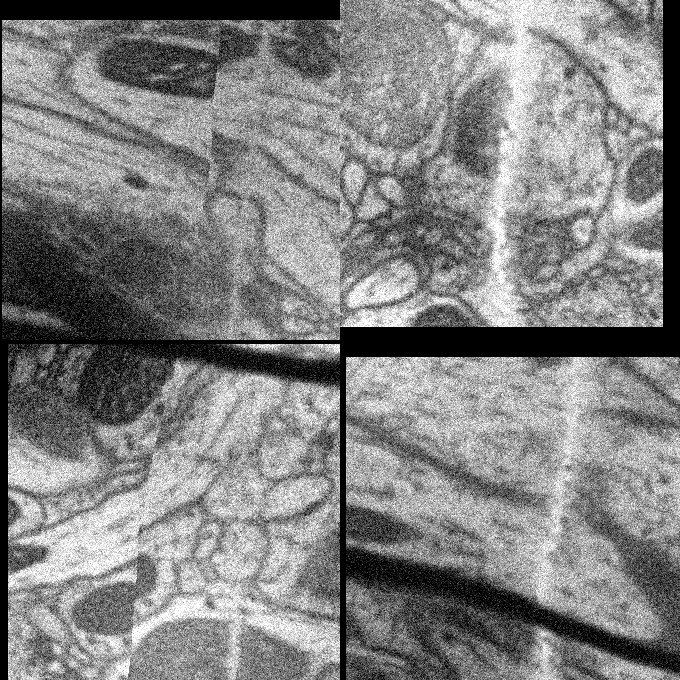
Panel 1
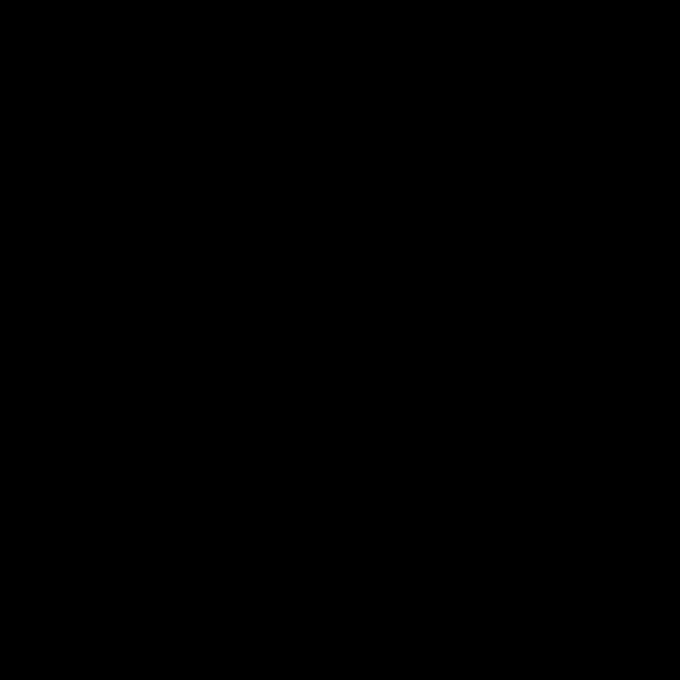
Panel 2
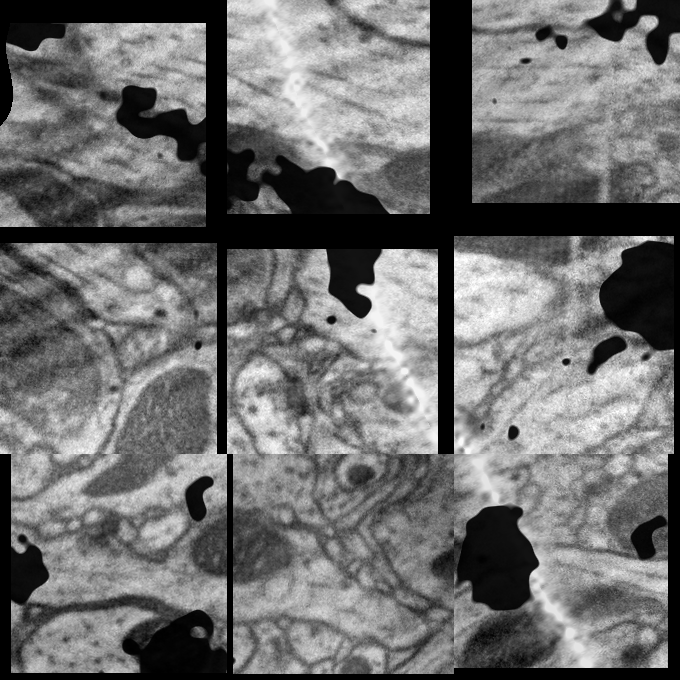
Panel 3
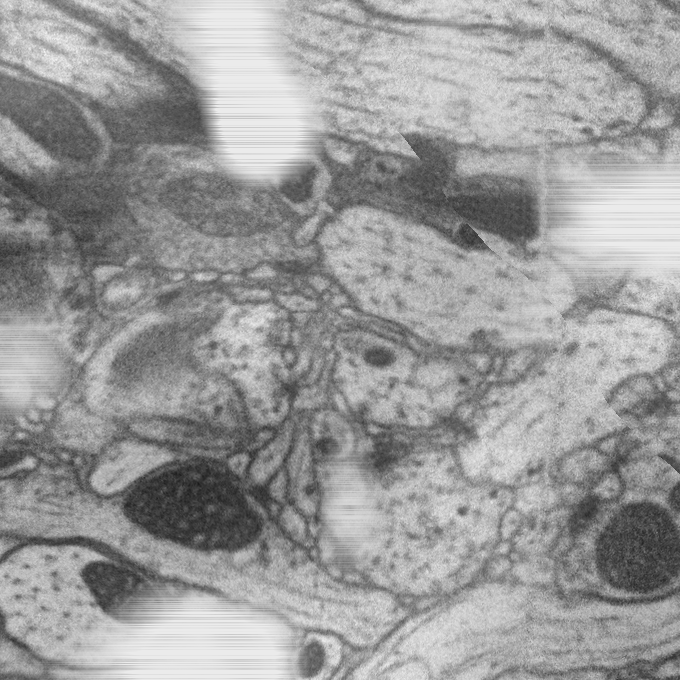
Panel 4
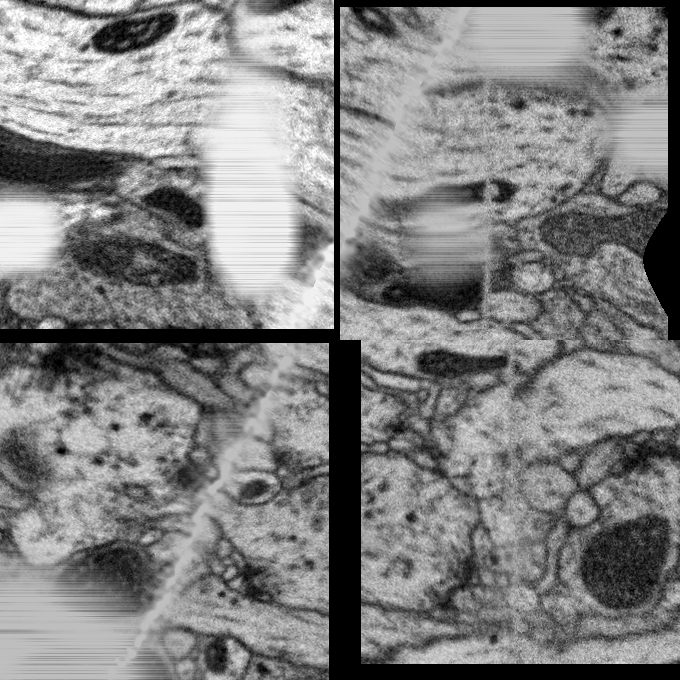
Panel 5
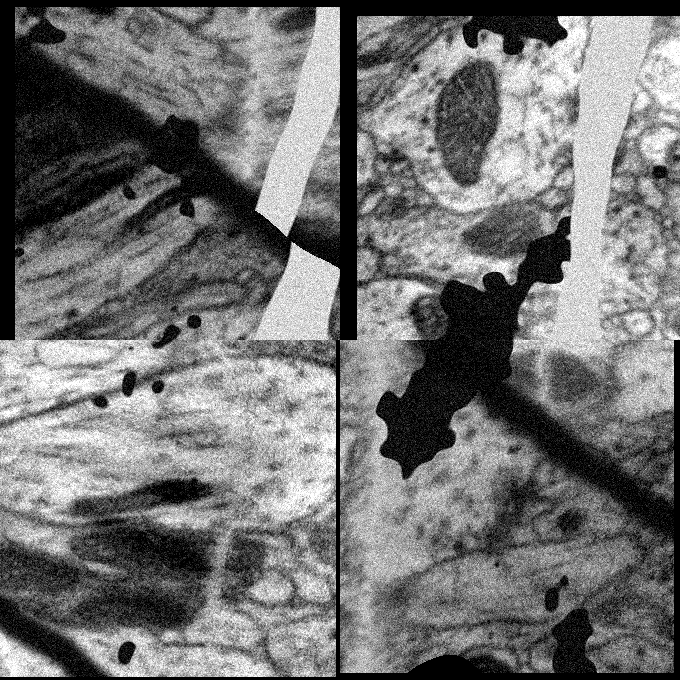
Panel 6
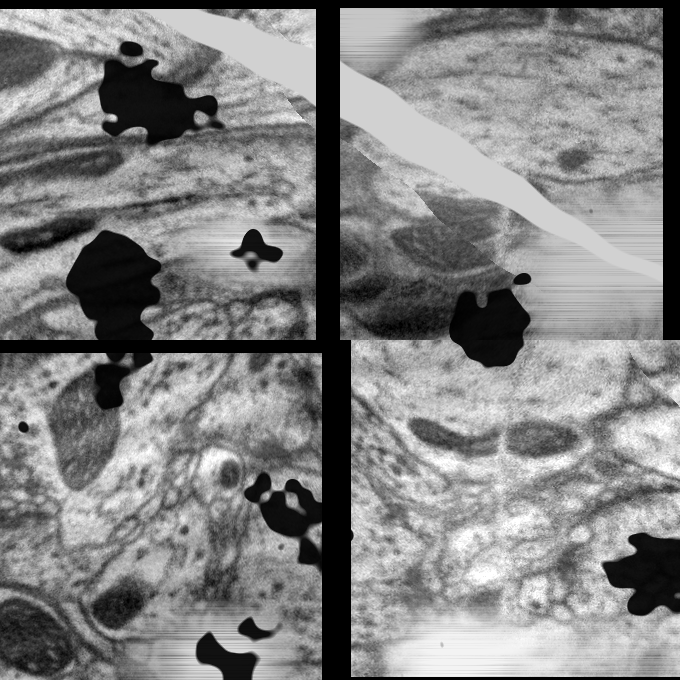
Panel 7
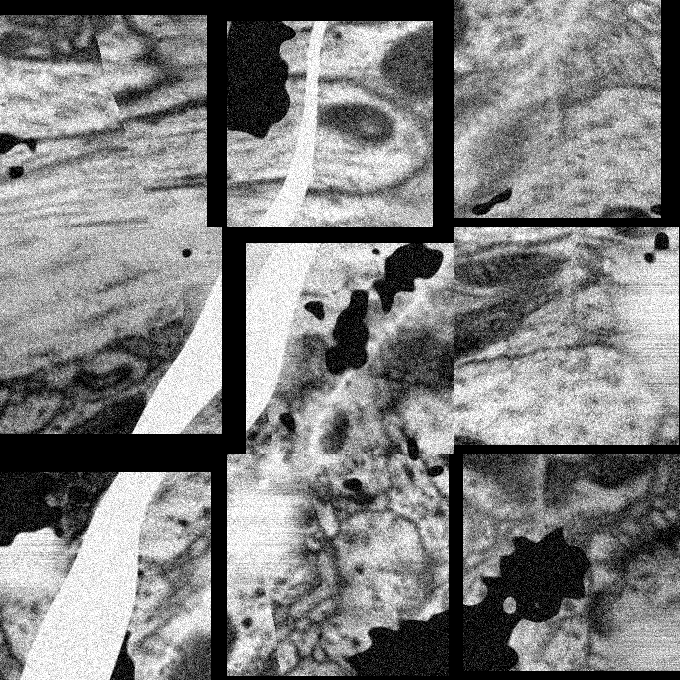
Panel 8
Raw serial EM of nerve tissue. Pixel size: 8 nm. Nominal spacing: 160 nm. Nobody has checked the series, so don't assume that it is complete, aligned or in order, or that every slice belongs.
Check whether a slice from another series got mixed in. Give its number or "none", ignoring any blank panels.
none

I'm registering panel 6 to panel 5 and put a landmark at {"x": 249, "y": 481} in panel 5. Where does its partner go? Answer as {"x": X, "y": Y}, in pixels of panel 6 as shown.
{"x": 355, "y": 447}

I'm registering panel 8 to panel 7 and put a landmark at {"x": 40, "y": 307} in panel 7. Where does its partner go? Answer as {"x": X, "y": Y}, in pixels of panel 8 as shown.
{"x": 70, "y": 354}

